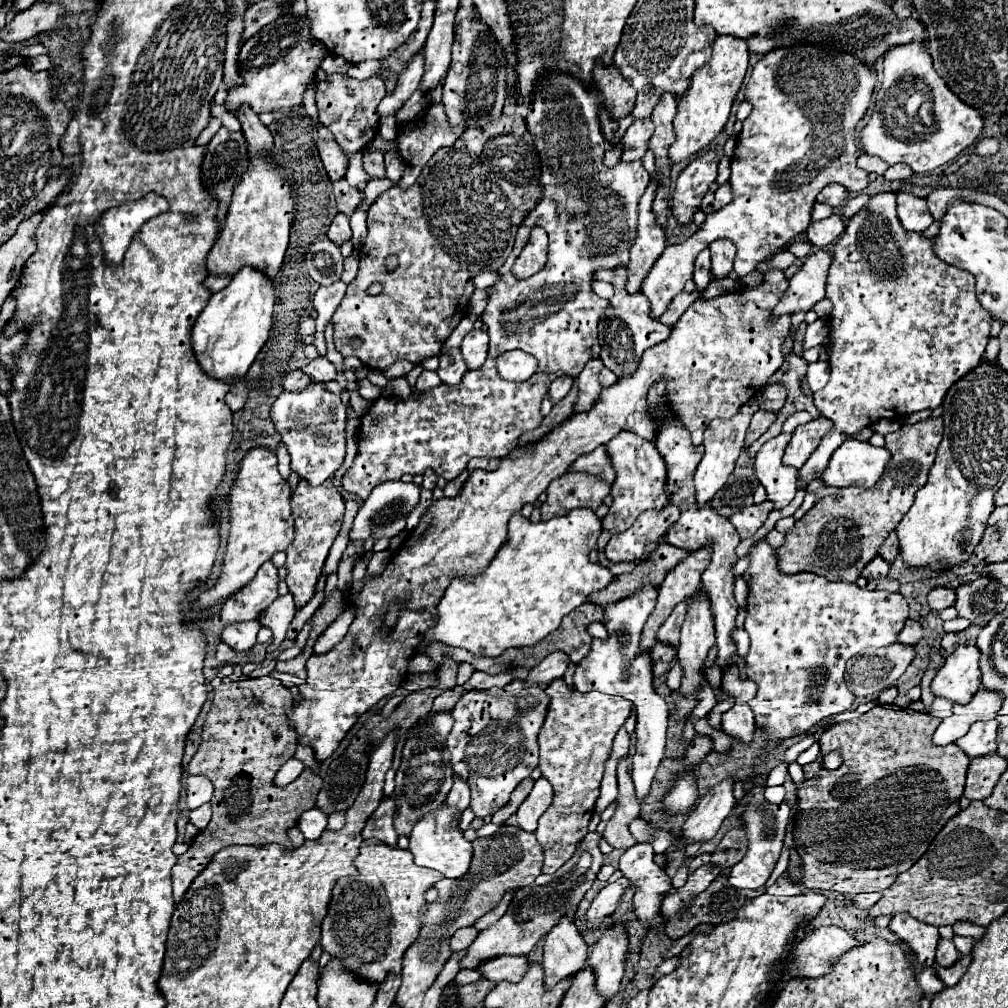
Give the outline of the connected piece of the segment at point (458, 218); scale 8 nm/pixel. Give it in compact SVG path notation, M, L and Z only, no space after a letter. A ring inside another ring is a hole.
M502 115L492 121L492 125L484 125L484 129L466 129L452 147L442 147L426 163L424 173L412 187L392 187L370 205L368 237L364 241L366 251L360 259L358 277L348 285L346 297L332 315L336 349L342 355L358 357L376 371L384 371L400 359L418 365L428 357L440 355L444 341L462 317L468 315L470 297L474 293L474 275L480 271L498 271L504 265L514 247L514 235L520 223L534 205L540 203L540 197L540 157L534 147L534 137L528 133L526 121L520 115ZM388 255L400 259L394 273L388 273L384 265ZM372 283L384 285L384 291L376 297L366 293ZM354 337L362 341L356 349L348 343Z

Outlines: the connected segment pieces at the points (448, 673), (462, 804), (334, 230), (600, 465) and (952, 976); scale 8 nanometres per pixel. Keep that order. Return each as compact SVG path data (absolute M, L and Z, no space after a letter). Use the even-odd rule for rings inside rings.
M448 659L436 671L436 675L438 675L438 685L436 687L456 687L456 673L458 673L458 665Z
M454 775L454 785L452 785L450 793L448 793L446 803L458 807L460 811L464 811L464 809L470 805L470 791L468 791L468 785L466 785L464 781L458 781L458 779L460 779L460 777Z
M338 213L328 229L328 237L336 243L336 245L342 245L344 241L352 239L352 231L350 231L350 223L348 223L348 217L344 213Z
M598 447L592 453L578 457L574 461L574 465L570 467L570 471L586 471L586 473L592 473L592 475L604 479L606 483L612 483L616 479L616 473L614 473L610 457L608 457L608 451L604 447Z
M966 955L966 957L960 957L952 967L938 967L938 965L936 965L936 971L938 971L938 977L946 983L946 987L952 987L952 985L956 985L956 983L960 981L960 977L966 973L968 965L970 965L970 959L968 959L968 955Z

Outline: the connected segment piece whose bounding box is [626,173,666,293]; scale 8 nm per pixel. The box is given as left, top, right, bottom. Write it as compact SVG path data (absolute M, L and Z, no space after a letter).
M656 173L650 179L650 185L646 187L646 193L640 197L638 203L638 231L636 231L636 241L630 249L630 261L626 265L628 269L628 281L626 281L626 291L628 293L638 293L644 277L656 263L656 259L662 255L666 247L666 235L664 229L658 225L654 213L652 213L652 201L656 195L658 183L656 183Z

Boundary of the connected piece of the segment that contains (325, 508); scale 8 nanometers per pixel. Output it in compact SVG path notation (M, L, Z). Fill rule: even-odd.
M328 479L320 487L312 487L312 485L308 485L308 481L300 481L292 495L292 517L296 521L296 537L294 537L294 543L286 549L286 553L288 553L286 583L288 583L290 593L294 595L296 609L302 609L304 603L308 603L316 591L316 583L322 575L328 551L342 527L344 499L336 491L332 479Z

